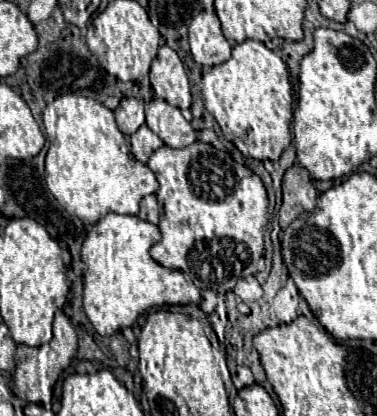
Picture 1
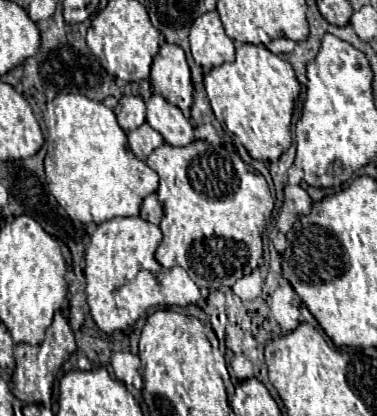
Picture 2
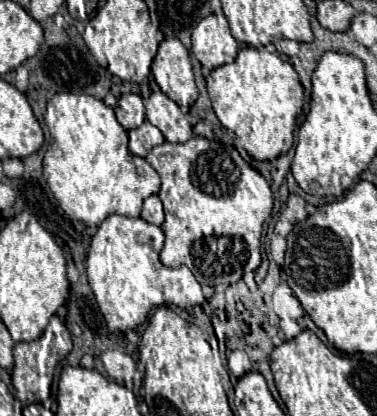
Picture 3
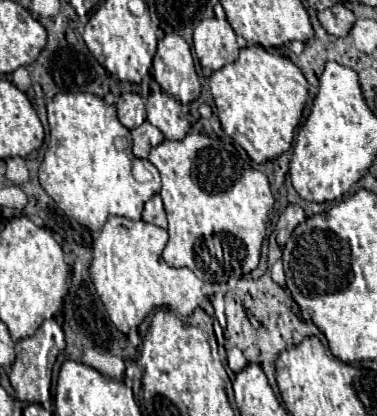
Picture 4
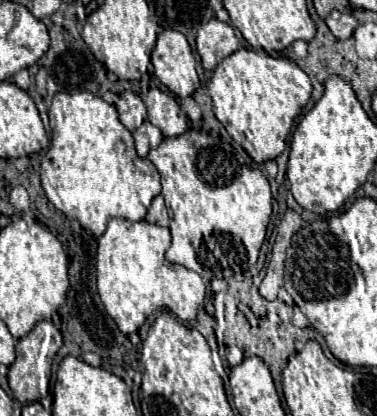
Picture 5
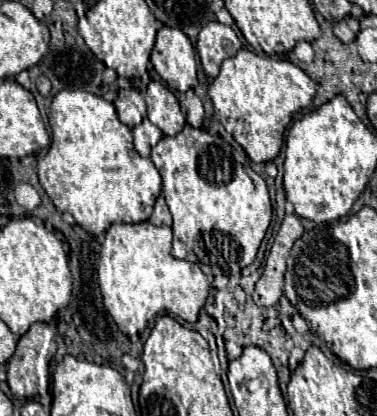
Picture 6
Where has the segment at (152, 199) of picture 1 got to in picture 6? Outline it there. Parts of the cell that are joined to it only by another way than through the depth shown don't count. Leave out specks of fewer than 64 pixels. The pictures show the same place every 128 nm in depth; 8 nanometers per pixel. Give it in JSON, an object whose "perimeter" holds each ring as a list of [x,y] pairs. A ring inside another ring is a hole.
{"perimeter":[[[158,196],[154,212],[152,212],[152,216],[148,220],[152,224],[156,224],[156,226],[170,226],[172,224],[172,216],[170,216],[170,210],[168,210],[168,206],[164,202],[164,196]]]}

